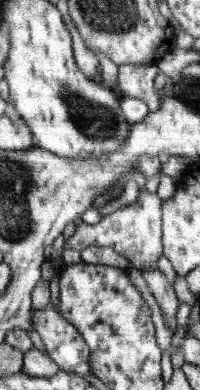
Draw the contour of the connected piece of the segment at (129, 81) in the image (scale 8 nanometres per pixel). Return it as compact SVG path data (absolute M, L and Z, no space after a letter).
M157 63L119 64L118 88L124 96L143 100L149 106L149 112L153 113L161 107L161 94L153 88L158 72Z

